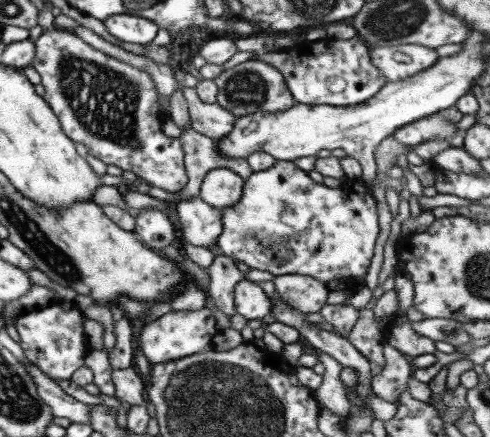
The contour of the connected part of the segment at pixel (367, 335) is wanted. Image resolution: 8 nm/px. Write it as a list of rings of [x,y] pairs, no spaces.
[[[362,312],[347,338],[359,353],[369,359],[372,366],[379,365],[383,368],[384,334],[379,331],[377,320],[371,312]]]

